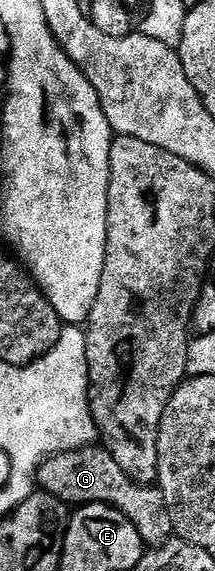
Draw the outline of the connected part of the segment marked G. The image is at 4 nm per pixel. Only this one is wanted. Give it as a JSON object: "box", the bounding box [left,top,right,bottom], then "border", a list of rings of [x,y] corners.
{"box":[36,447,174,549],"border":[[[105,447],[77,448],[71,452],[62,452],[58,456],[51,456],[38,469],[36,484],[39,489],[44,490],[45,495],[54,496],[67,506],[107,504],[116,510],[120,510],[120,514],[124,514],[124,518],[128,518],[128,522],[132,522],[132,526],[136,526],[142,543],[147,549],[161,548],[163,544],[167,544],[174,536],[172,514],[168,514],[168,506],[164,502],[164,494],[161,490],[156,486],[137,484],[135,480],[128,478],[128,474],[124,474],[124,470],[120,470],[119,464],[116,463],[116,458],[112,458],[112,454],[106,451]]]}

